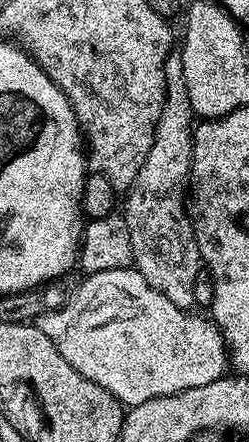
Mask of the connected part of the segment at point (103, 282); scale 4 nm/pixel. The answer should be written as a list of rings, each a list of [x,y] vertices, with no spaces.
[[[102,270],[86,275],[82,280],[79,291],[72,298],[70,295],[58,310],[41,315],[37,325],[49,340],[53,340],[57,352],[61,352],[85,380],[101,384],[101,388],[110,392],[124,407],[145,404],[145,400],[176,394],[185,388],[201,388],[201,384],[213,384],[213,380],[228,373],[227,343],[214,321],[195,314],[199,312],[177,308],[169,296],[149,285],[139,270]]]

